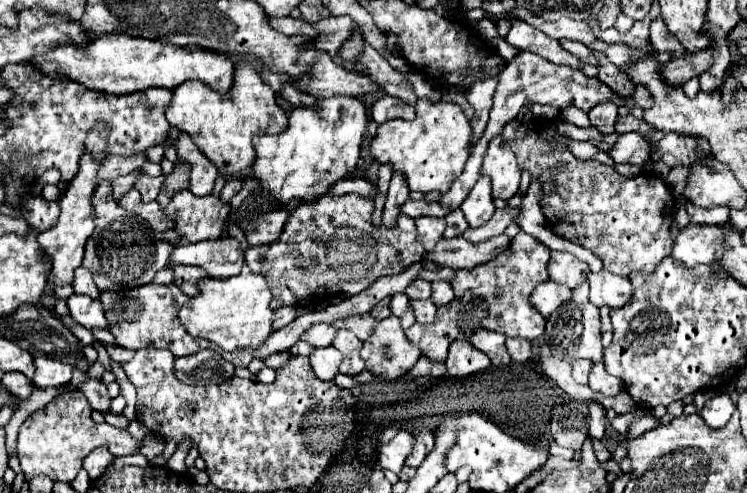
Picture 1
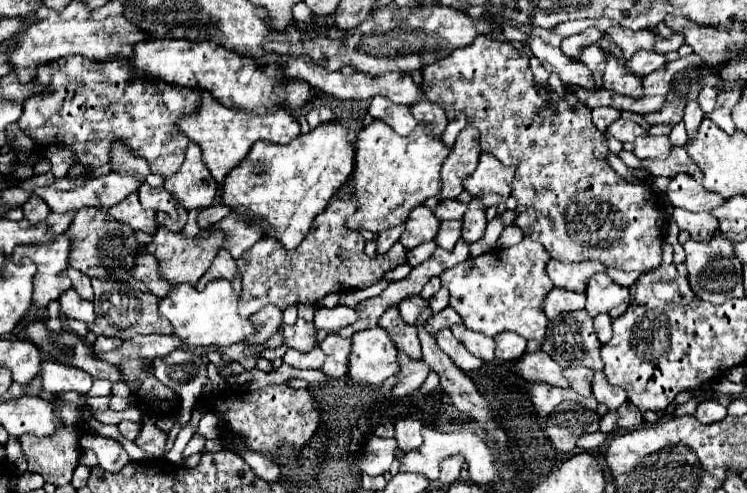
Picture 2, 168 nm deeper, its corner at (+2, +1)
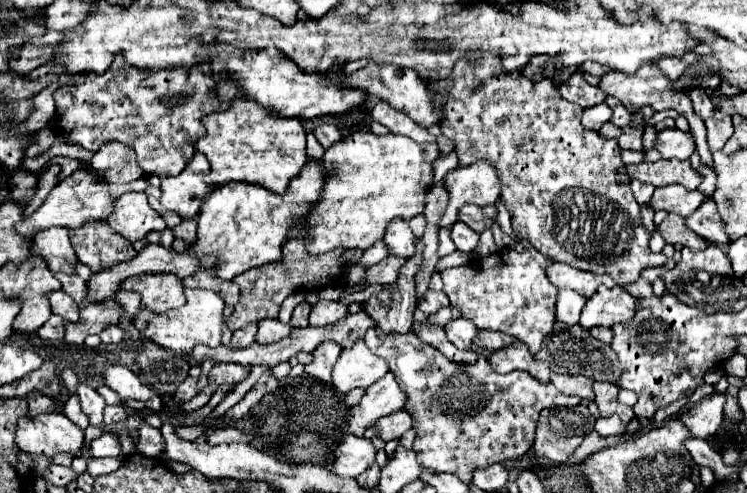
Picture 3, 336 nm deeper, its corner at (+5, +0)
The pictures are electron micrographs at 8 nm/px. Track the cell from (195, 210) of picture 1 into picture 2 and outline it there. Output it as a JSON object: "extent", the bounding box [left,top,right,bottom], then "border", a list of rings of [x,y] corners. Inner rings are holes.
{"extent":[147,225,225,285],"border":[[[213,225],[209,229],[201,229],[201,237],[185,237],[183,233],[173,233],[167,227],[159,227],[153,241],[147,245],[147,253],[155,255],[161,263],[161,273],[171,283],[191,283],[195,285],[201,275],[209,269],[213,257],[219,253],[221,245],[225,241],[225,235],[221,231],[215,231]]]}

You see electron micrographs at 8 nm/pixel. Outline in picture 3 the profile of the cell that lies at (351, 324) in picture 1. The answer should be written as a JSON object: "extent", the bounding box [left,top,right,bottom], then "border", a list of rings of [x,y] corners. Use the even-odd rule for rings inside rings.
{"extent":[310,300,348,326],"border":[[[318,300],[310,312],[310,326],[328,326],[338,322],[346,314],[348,314],[348,308],[342,302]]]}

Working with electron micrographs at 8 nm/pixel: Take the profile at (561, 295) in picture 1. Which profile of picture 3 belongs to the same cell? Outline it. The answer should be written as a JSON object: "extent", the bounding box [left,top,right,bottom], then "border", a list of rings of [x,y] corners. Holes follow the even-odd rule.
{"extent":[556,290,586,326],"border":[[[560,290],[558,302],[556,302],[556,320],[568,326],[578,324],[584,304],[586,304],[586,298],[582,298],[580,294],[574,294],[574,290]]]}

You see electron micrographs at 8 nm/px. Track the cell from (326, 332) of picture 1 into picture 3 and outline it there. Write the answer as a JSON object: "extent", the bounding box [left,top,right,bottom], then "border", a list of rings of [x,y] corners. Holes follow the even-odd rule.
{"extent":[256,320,292,344],"border":[[[262,320],[258,322],[258,334],[256,334],[256,342],[258,344],[272,344],[278,342],[282,338],[286,338],[290,334],[292,326],[284,324],[280,320]]]}

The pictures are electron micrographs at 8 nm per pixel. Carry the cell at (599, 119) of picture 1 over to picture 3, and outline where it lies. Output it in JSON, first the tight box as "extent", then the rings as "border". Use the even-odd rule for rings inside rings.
{"extent":[582,104,612,130],"border":[[[598,104],[598,106],[594,106],[594,108],[584,110],[582,124],[584,124],[584,128],[588,128],[588,130],[600,130],[600,126],[610,120],[610,116],[612,116],[612,110],[608,108],[608,104]]]}

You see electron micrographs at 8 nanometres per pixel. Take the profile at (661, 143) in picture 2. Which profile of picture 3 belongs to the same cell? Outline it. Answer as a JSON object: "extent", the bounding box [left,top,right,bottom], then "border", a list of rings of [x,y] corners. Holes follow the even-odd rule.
{"extent":[656,128,696,160],"border":[[[672,128],[672,130],[662,130],[658,134],[656,150],[662,154],[662,158],[688,160],[696,150],[696,142],[690,132],[682,132],[678,128]]]}

